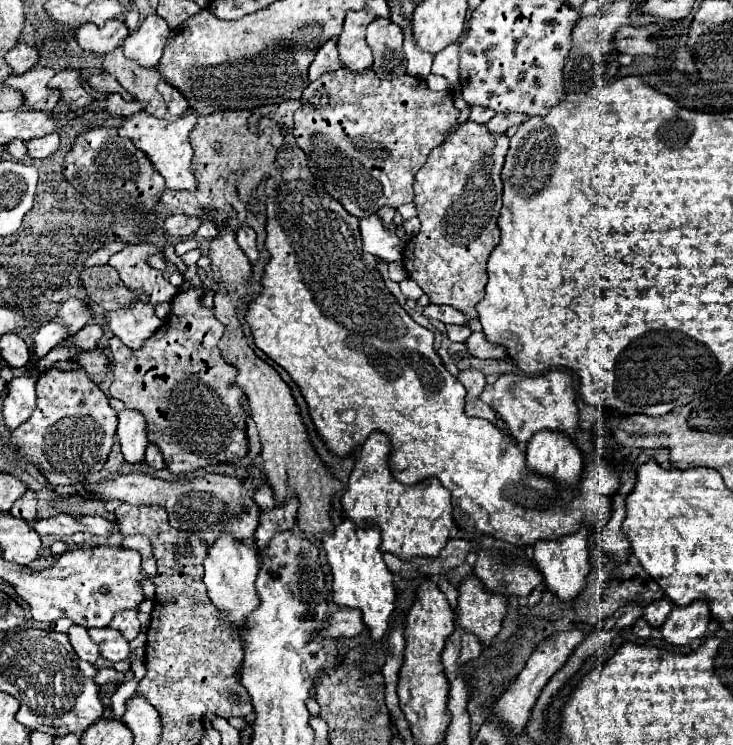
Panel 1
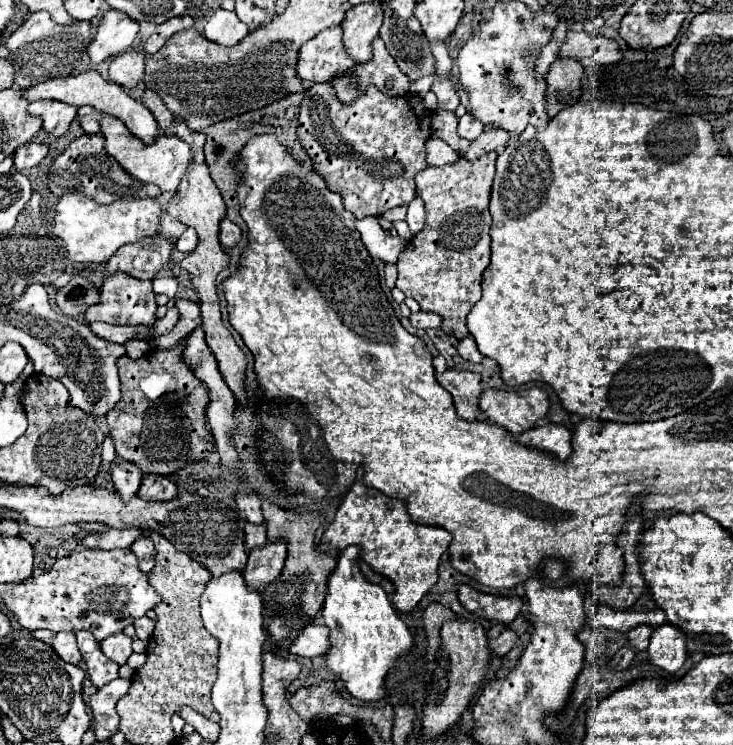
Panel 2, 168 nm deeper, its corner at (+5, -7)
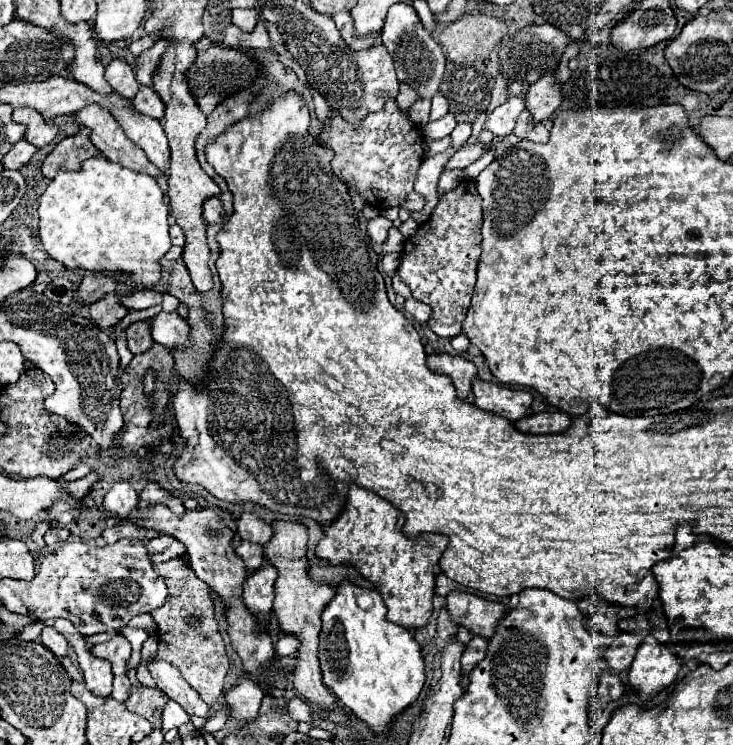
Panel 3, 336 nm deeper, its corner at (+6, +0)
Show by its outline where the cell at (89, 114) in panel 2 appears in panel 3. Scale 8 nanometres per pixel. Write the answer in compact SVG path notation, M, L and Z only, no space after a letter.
M62 115L62 117L54 117L52 119L54 125L60 127L60 131L64 131L66 135L74 135L76 129L80 129L80 125L74 121L74 115Z

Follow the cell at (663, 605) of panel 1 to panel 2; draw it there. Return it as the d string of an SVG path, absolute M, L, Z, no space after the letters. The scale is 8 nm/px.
M645 624L633 628L633 630L627 634L627 638L629 638L629 646L633 646L635 650L645 650L647 644L649 644L651 632L653 632L651 626L645 626Z

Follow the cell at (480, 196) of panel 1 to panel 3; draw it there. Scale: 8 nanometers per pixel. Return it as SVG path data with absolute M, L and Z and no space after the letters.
M464 179L456 189L444 191L430 219L406 239L404 255L400 257L398 277L412 289L412 297L432 307L428 327L438 337L456 337L462 333L470 299L476 285L476 267L482 253L482 199L476 191L476 181Z

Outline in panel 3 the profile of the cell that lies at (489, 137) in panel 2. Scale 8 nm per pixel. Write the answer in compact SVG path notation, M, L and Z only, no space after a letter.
M478 141L476 145L470 145L470 147L460 149L460 151L448 161L446 169L456 169L456 167L464 169L464 167L468 167L470 163L474 163L474 161L484 153L484 149L486 149L486 145L484 145L482 141Z

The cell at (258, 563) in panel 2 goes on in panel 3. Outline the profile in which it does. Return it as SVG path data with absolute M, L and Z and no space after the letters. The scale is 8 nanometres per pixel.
M266 561L260 569L256 569L246 577L242 587L244 605L258 617L258 621L264 627L272 615L274 581L276 581L276 569L272 567L272 563Z

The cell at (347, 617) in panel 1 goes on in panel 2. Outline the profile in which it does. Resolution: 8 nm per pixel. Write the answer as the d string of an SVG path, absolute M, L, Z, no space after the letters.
M309 624L291 642L289 654L313 658L313 656L323 656L327 652L327 648L329 648L327 626L325 624Z

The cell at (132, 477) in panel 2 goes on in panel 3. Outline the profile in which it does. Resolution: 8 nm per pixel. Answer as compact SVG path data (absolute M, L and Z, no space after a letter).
M116 481L104 497L104 509L108 509L116 519L126 519L126 515L138 505L138 495L130 481Z

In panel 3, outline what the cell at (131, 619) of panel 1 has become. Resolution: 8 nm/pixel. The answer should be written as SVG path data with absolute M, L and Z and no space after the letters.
M118 633L110 641L94 645L92 653L96 657L100 657L100 659L108 659L112 663L114 675L122 675L122 673L126 673L126 665L128 665L130 653L132 653L132 645L130 645L130 641L124 635Z

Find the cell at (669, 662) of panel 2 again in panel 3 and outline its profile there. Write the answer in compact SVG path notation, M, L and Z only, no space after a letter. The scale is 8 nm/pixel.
M646 637L632 661L628 681L630 687L642 699L650 699L654 693L668 687L676 679L678 671L678 655L674 655L666 645L658 643L654 637Z

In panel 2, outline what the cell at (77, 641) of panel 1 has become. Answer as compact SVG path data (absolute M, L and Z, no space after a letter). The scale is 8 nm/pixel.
M59 632L59 634L55 634L51 646L55 648L55 652L59 654L61 660L65 660L69 664L79 664L81 662L79 648L77 648L73 632Z

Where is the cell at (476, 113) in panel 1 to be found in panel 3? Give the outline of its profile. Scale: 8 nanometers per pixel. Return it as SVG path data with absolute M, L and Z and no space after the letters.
M458 123L456 129L450 133L450 137L452 137L452 145L456 147L456 145L464 143L464 141L470 137L470 133L472 133L472 125L470 125L470 123Z

